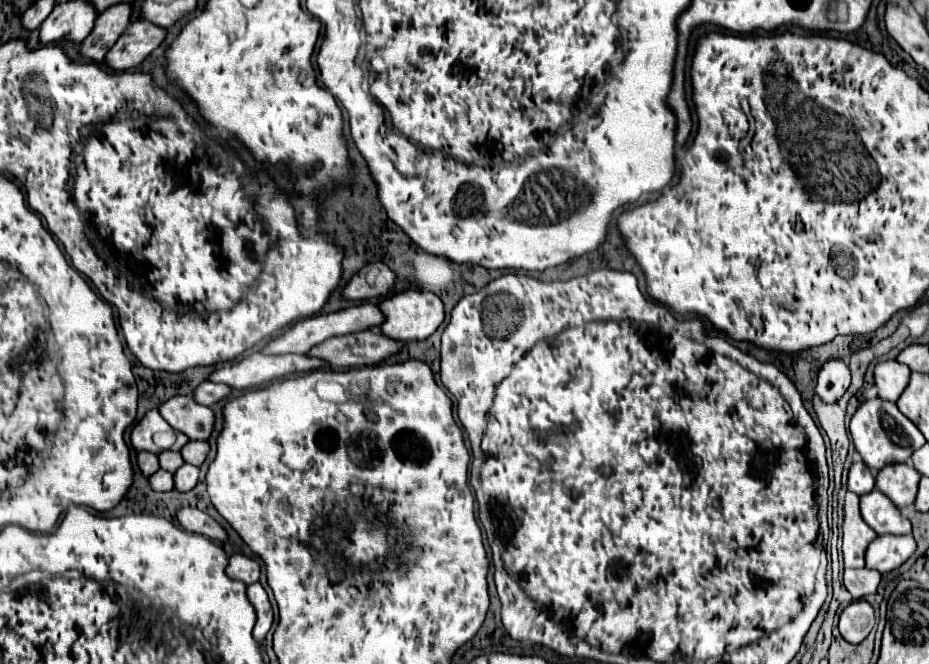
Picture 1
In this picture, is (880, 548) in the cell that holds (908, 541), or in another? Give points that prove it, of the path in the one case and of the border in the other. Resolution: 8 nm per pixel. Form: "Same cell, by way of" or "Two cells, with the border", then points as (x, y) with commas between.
Same cell, by way of (893, 540)

